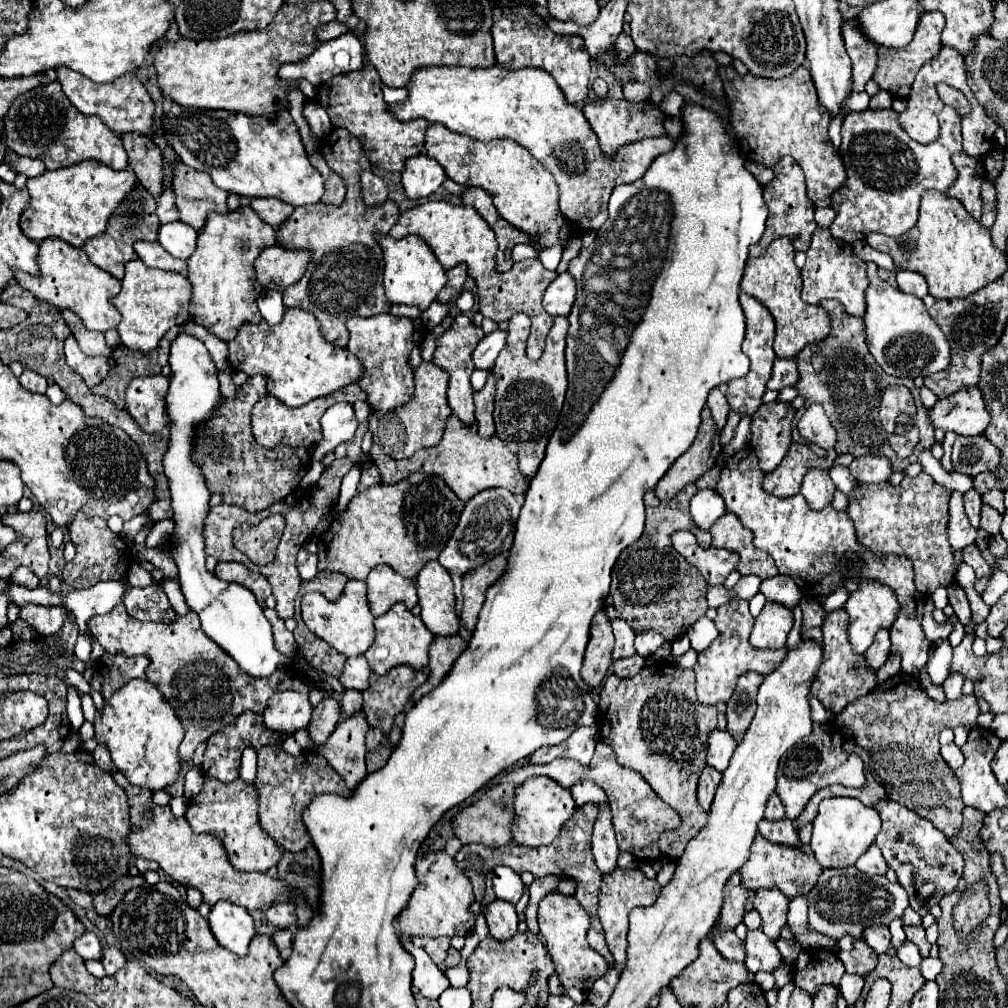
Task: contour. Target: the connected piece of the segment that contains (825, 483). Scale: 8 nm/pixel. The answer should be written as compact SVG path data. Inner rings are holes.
M809 470L803 478L801 494L805 496L807 504L813 510L823 510L833 502L835 494L835 484L829 478L827 470Z

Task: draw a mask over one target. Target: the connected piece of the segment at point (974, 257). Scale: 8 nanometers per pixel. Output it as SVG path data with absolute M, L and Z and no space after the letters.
M927 190L923 194L919 220L903 238L887 238L885 234L869 232L865 242L875 250L889 254L899 268L923 274L929 284L929 294L937 300L967 298L975 290L999 278L1007 266L1005 254L995 250L991 242L989 230L975 222L957 198L939 190Z

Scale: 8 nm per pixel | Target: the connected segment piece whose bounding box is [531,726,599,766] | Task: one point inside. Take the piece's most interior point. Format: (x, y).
(580, 746)

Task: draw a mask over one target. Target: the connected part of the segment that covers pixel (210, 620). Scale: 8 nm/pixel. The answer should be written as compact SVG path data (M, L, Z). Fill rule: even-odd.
M179 332L179 336L173 340L169 350L169 390L167 390L167 426L171 432L169 448L163 456L163 468L165 476L169 480L169 492L171 492L171 510L173 510L173 522L175 528L171 532L171 556L179 570L179 586L185 596L187 606L199 614L203 632L219 644L237 664L239 668L253 676L253 678L265 678L271 676L277 670L289 670L291 662L295 658L283 656L273 642L273 630L269 620L263 616L263 608L257 604L255 596L241 584L219 580L215 574L211 574L205 568L205 518L209 516L209 498L211 492L207 490L205 474L201 466L193 460L195 450L195 430L199 424L211 420L221 404L223 394L219 390L219 372L205 348L205 344L187 334Z

